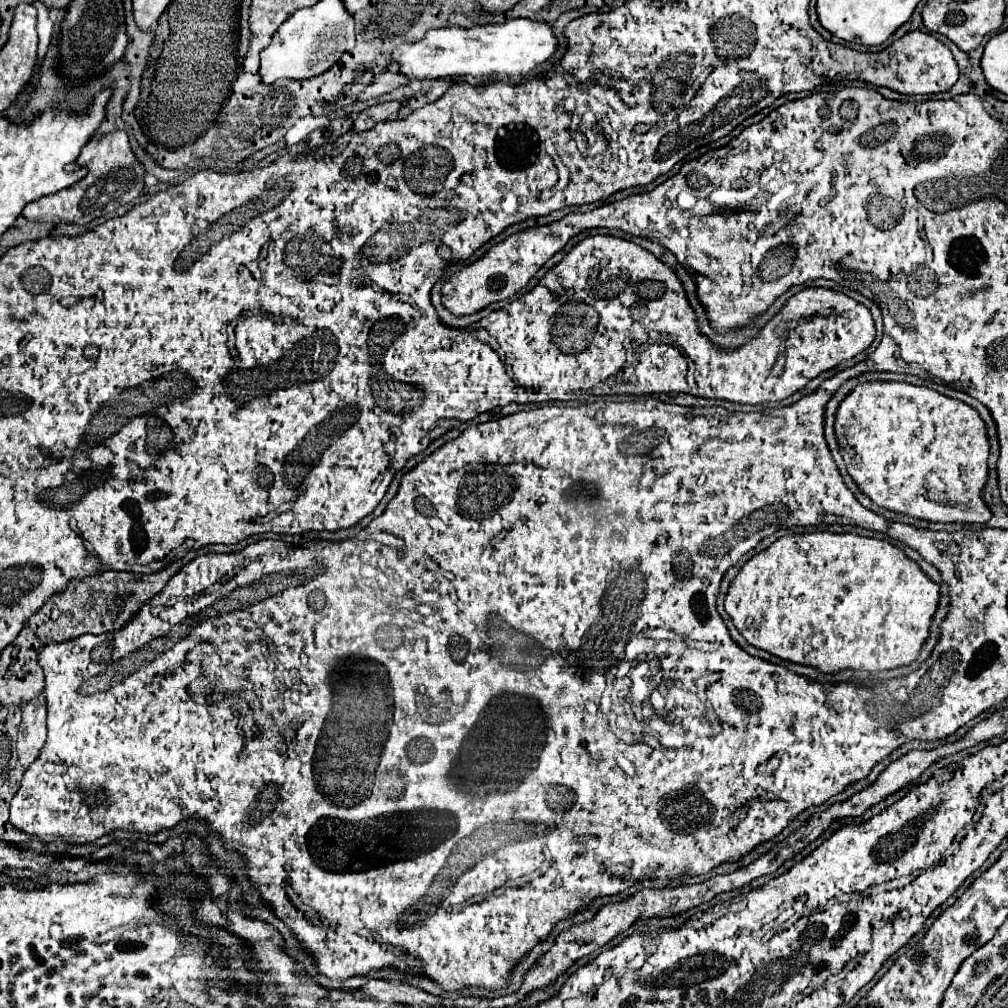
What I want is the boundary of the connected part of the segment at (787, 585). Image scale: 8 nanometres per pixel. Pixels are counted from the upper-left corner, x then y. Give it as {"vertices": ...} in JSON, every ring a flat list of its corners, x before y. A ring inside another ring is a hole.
{"vertices":[[799,533,799,535,785,535,781,539,777,539,775,543,771,543,765,551,755,553,737,573,737,577,733,579,733,583,729,585,729,591,725,595,725,611,727,615,733,619,733,625,739,629,739,633,745,637,745,641,757,649,763,649,779,659,791,661,791,663,799,663,799,665,809,665,819,669,821,673,839,673,845,669,855,669,855,671,885,671,885,669,897,669,903,665,913,663,919,657,919,651,925,643,925,639,929,637,931,631,931,621,933,615,939,607,939,599,941,599,941,591,939,585,935,581,931,581,923,569,909,559,899,547,895,547,889,541,883,539,871,539,871,537,861,537,855,533]]}

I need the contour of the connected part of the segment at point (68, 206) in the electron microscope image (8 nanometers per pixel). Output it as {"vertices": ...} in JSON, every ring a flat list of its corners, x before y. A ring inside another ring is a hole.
{"vertices":[[113,131,105,137,91,139,79,153,77,165,87,167,87,175,71,185,69,189,61,193,53,193,53,197,41,197,41,201,29,203,21,217,29,221,41,221,41,223,75,223,85,225,93,219,105,217,107,213,119,209,121,205,131,203,139,193,143,191,143,175,145,169,141,163,137,163,135,155,129,147,129,137,125,131]]}

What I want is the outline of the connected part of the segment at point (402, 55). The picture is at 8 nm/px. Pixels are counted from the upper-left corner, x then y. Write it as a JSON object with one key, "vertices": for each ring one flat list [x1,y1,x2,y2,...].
{"vertices":[[509,19,505,23,477,25,471,29,465,27,443,27,429,29,421,41,403,43,391,53,391,67,399,75,409,79,441,79,457,75,507,75,517,79,527,75,533,67,547,61,557,49,553,29,549,23,531,21,531,19]]}

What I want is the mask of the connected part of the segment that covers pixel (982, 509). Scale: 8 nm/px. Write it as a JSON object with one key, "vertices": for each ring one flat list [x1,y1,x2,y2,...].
{"vertices":[[873,381,857,385,857,389,839,405,835,415,835,433,837,437,845,435,845,443,855,451,855,457,849,459,849,451,841,449,851,477,879,507,935,523,984,524,989,521,991,511,981,499,981,491,987,483,989,441,985,435,985,423,973,407,957,399,949,399,929,387]]}

